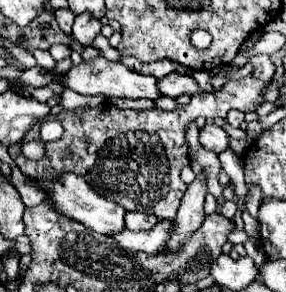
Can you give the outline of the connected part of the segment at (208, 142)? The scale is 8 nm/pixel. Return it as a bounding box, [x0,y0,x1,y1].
[199,124,229,152]

